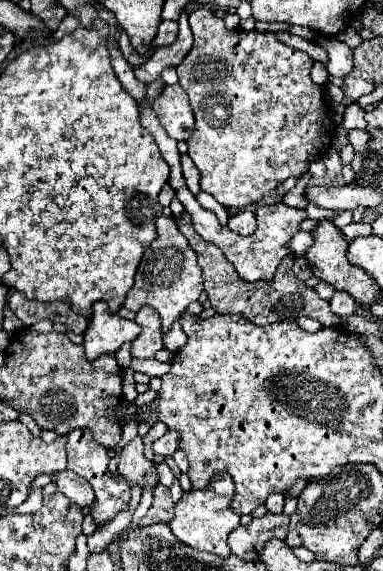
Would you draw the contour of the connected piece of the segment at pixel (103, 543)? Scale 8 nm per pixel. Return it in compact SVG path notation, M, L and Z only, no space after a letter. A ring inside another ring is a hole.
M134 486L131 487L131 499L126 510L120 512L114 520L111 520L103 527L96 528L94 534L88 536L88 550L90 552L102 552L106 550L114 538L121 535L130 525L132 521L132 515L137 508L143 490Z

